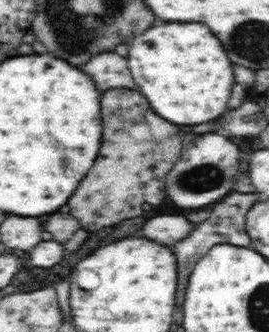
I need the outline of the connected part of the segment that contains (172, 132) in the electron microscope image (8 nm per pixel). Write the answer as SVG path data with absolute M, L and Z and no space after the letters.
M109 89L101 96L102 142L97 158L89 172L82 178L67 206L69 214L74 216L85 230L97 230L103 226L113 226L123 220L143 220L147 208L152 209L161 204L166 195L165 178L182 153L182 132L171 122L163 122L151 106L147 106L147 98L135 90Z

